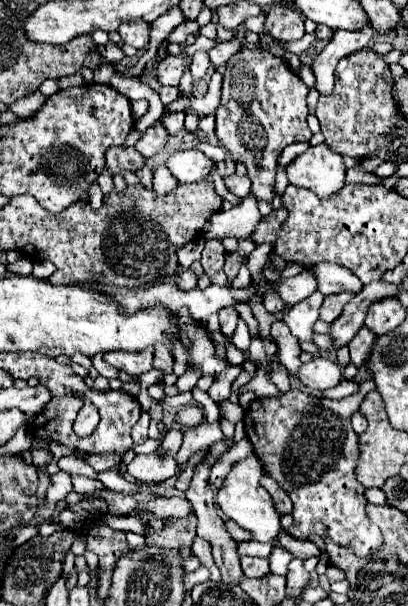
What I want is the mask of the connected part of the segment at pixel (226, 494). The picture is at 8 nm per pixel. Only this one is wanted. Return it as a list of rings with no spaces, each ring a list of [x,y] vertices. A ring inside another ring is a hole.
[[[250,455],[238,463],[232,465],[228,477],[224,479],[222,487],[216,493],[216,501],[226,517],[236,521],[242,529],[250,531],[256,541],[276,541],[280,529],[280,515],[276,509],[272,509],[272,499],[268,491],[260,485],[260,475],[262,475],[262,463],[256,455]]]

